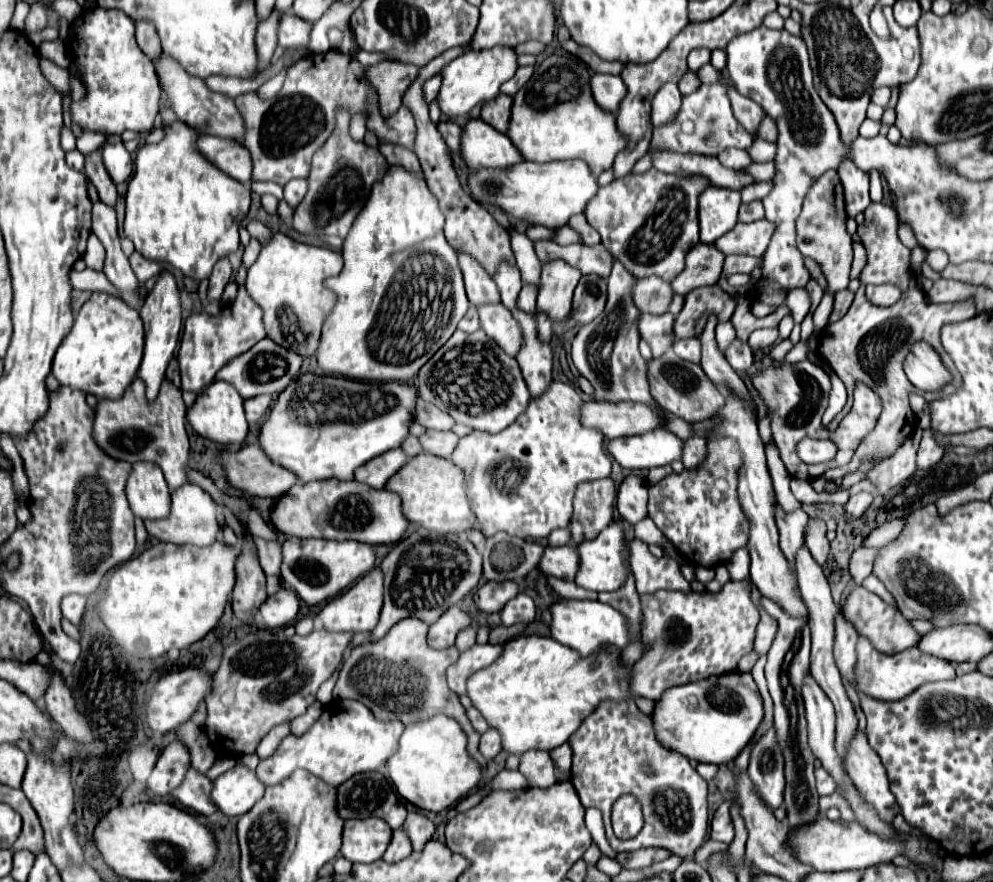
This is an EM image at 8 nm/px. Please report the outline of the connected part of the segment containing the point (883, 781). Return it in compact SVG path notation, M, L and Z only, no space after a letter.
M856 732L846 756L846 772L858 794L870 804L882 822L894 822L900 814L896 796L890 792L890 782L878 754L868 746L866 734Z

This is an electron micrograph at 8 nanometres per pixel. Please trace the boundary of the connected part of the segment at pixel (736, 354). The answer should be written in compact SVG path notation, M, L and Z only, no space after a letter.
M734 338L730 342L730 346L724 350L724 356L736 372L746 372L752 366L752 348L740 338Z

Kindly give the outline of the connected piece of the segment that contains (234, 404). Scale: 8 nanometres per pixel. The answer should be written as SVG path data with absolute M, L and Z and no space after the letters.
M222 380L212 382L202 394L198 394L194 406L186 414L190 426L204 438L218 444L242 444L248 434L248 422L244 416L244 398L236 394L234 386Z

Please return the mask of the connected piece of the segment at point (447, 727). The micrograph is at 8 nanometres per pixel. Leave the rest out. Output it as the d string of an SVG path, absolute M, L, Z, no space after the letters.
M432 716L408 724L400 736L400 748L388 758L386 768L398 794L428 812L442 812L454 806L482 780L480 766L466 752L466 736L460 724L448 716Z

